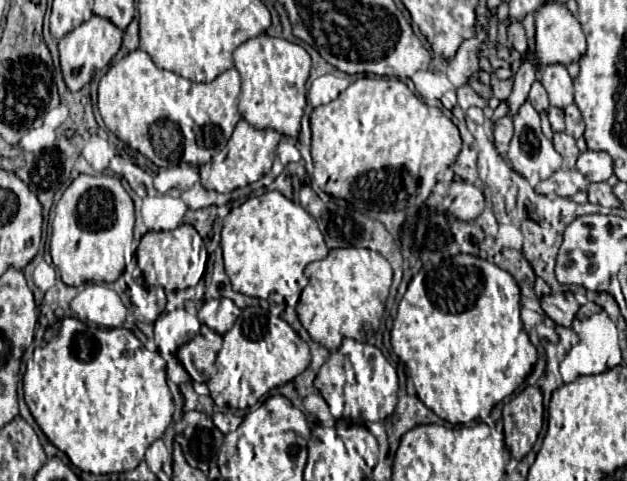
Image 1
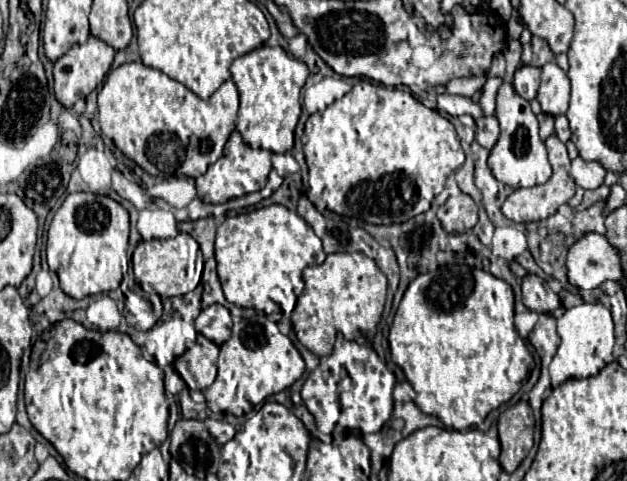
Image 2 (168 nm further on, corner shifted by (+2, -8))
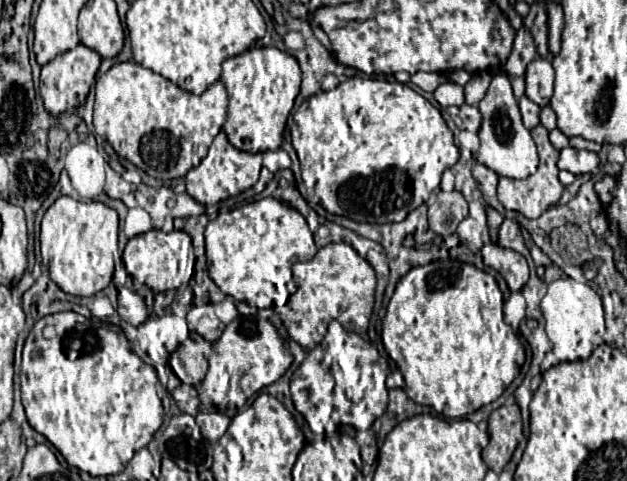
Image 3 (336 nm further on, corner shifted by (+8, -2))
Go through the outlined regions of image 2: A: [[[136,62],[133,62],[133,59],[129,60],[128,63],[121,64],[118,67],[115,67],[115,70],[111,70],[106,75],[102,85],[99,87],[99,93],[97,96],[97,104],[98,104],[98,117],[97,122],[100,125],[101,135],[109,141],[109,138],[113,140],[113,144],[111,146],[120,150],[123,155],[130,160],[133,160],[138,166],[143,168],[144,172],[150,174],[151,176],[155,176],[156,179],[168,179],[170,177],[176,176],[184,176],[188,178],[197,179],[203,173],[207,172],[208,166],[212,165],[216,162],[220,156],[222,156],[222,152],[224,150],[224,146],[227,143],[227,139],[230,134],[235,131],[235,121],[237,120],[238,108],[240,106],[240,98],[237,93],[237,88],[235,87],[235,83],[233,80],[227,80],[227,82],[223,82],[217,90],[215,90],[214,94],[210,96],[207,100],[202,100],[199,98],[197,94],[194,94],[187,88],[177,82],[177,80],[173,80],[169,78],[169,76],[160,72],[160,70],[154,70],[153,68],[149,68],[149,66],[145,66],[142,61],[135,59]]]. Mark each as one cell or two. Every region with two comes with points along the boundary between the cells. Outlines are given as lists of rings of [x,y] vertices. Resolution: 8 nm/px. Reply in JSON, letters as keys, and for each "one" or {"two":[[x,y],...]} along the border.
{"A":"one"}

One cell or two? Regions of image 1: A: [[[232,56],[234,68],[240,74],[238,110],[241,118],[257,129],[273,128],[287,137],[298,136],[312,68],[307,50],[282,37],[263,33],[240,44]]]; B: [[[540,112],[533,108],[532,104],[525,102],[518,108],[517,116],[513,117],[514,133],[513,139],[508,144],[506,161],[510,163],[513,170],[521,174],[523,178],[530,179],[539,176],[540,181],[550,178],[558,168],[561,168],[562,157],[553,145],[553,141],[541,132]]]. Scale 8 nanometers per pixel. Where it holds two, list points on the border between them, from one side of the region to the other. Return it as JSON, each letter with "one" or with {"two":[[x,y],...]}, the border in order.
{"A":"one","B":"one"}

